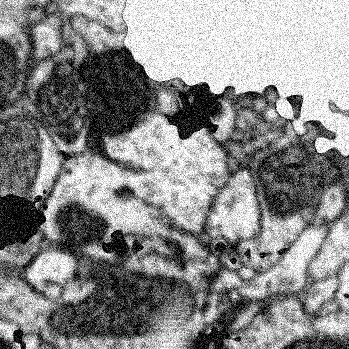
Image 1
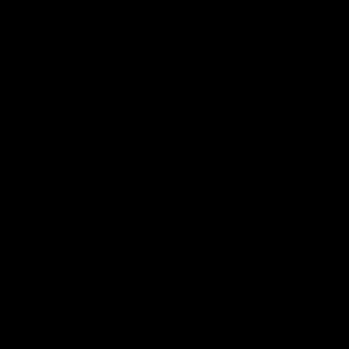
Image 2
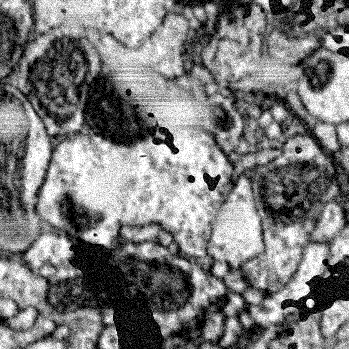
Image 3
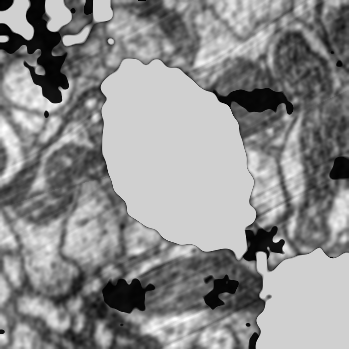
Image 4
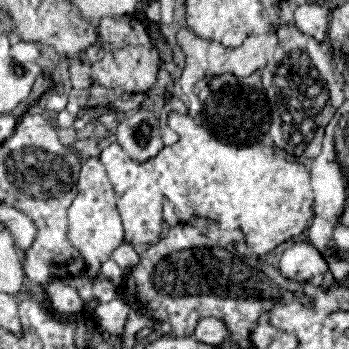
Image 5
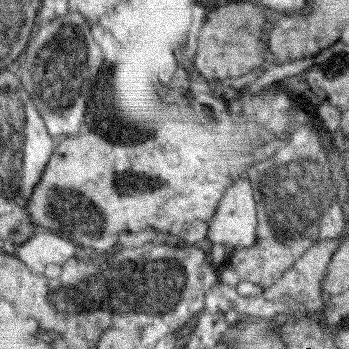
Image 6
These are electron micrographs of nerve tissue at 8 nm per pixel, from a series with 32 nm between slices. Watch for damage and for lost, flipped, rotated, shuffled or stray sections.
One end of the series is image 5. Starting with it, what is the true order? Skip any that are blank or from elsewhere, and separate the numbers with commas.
5, 4, 3, 1, 6

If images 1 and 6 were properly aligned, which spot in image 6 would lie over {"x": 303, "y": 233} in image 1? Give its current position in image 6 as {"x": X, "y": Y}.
{"x": 306, "y": 253}

